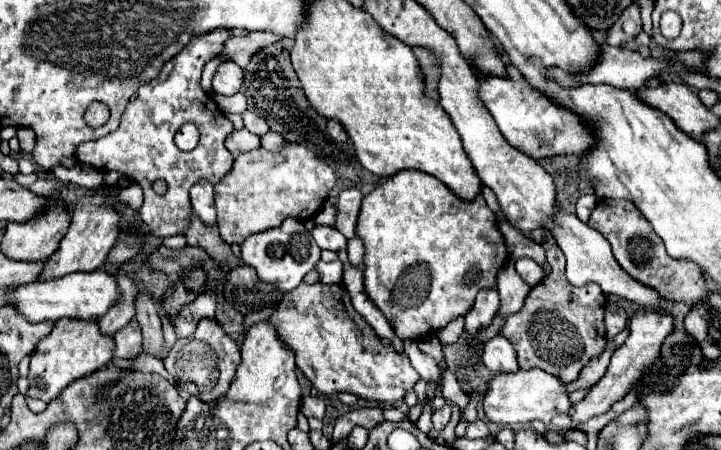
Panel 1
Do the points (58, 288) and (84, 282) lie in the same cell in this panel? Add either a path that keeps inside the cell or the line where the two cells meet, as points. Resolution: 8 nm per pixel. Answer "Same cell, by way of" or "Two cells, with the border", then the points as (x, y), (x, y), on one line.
Same cell, by way of (71, 289)

